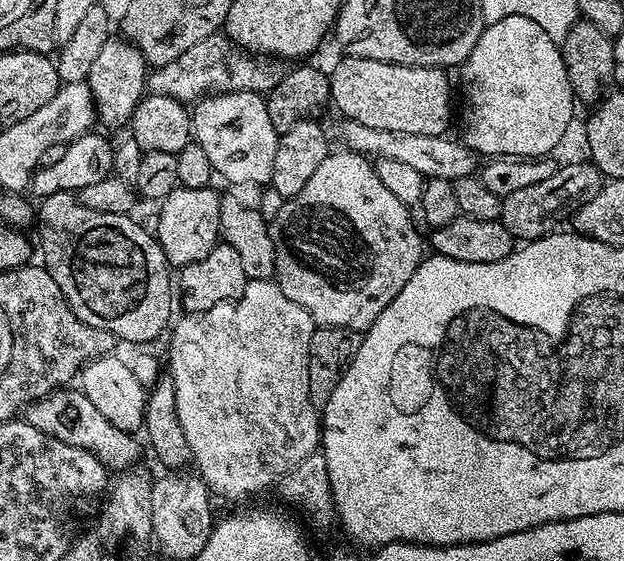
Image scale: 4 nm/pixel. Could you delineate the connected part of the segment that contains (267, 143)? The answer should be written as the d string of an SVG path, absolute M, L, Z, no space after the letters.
M260 94L208 95L194 106L191 127L194 140L204 149L212 170L218 176L220 173L235 185L262 186L270 182L277 135L273 123L269 123L266 100Z

